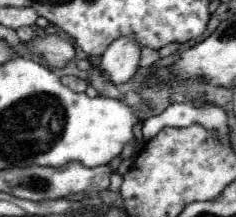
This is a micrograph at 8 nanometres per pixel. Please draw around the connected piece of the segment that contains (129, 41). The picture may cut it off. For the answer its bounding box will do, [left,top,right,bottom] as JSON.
[99,36,141,84]

